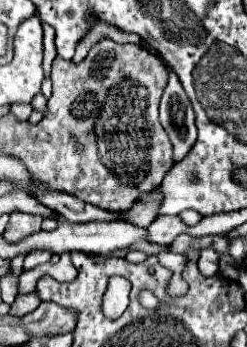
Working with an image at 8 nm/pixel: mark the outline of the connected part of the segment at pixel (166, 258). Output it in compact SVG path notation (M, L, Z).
M159 252L157 258L159 258L159 264L161 264L161 266L165 266L165 268L169 268L169 270L173 270L173 272L181 272L181 270L183 270L183 262L185 262L183 254Z

